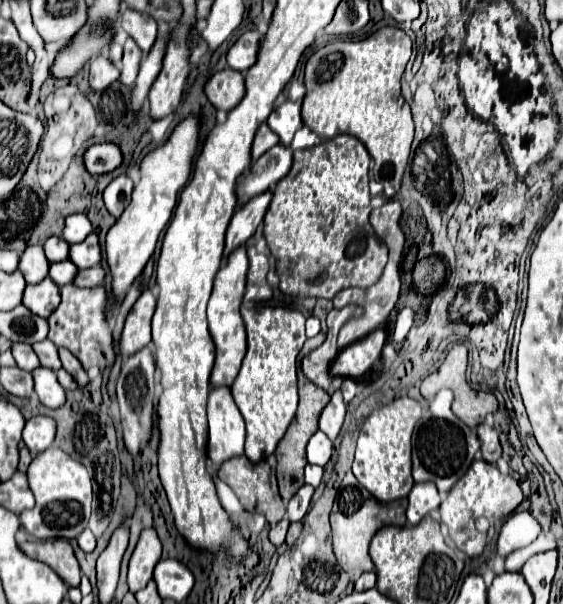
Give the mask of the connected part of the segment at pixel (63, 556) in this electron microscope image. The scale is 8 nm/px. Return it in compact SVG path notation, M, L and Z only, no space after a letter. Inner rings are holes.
M65 539L29 541L29 543L21 543L19 547L31 559L47 563L65 581L67 587L79 587L79 579L81 579L79 563L75 559L73 547Z

